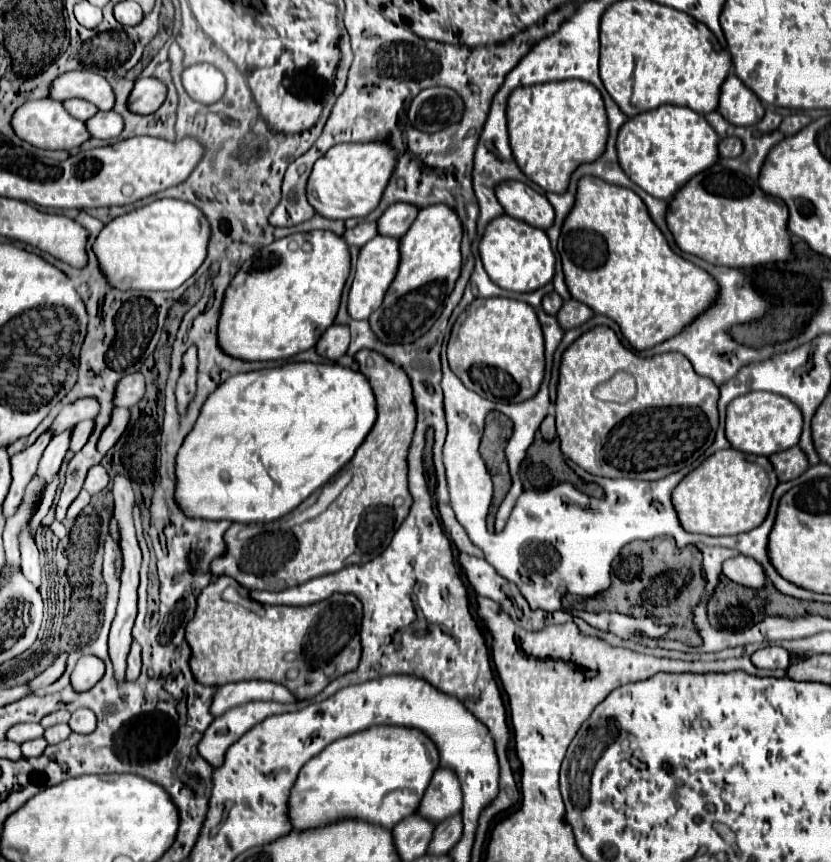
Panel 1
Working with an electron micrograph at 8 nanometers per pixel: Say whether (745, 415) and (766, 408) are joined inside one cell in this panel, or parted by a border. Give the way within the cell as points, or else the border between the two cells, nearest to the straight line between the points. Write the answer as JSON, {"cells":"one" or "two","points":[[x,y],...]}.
{"cells":"one","points":[[756,411]]}

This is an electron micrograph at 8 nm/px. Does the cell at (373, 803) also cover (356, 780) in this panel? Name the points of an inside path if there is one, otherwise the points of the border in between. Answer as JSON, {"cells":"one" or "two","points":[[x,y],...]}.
{"cells":"one","points":[[364,793]]}

